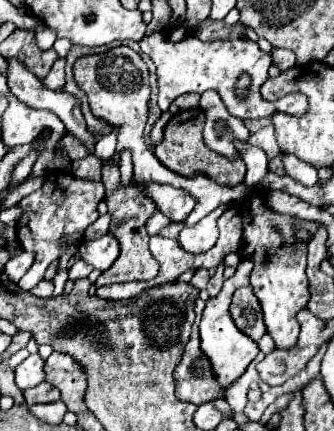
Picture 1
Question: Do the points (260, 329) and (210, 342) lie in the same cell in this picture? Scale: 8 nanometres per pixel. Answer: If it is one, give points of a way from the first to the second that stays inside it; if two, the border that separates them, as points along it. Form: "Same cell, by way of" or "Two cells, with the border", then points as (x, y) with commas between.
Two cells, with the border (250, 285), (239, 288), (232, 295), (229, 312), (239, 330), (257, 343)

